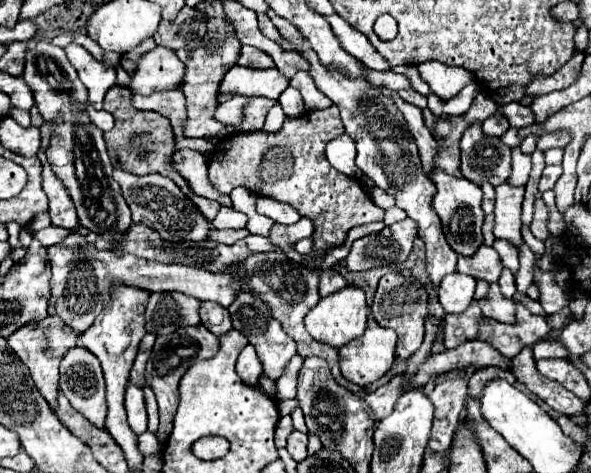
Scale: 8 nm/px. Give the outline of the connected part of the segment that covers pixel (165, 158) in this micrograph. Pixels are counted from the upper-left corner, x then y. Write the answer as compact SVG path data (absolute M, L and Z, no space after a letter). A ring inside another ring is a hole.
M112 86L106 92L104 98L104 110L110 112L116 120L114 128L110 132L106 132L106 146L112 154L112 164L116 168L134 172L134 174L150 174L150 172L158 172L162 176L168 176L170 180L174 180L178 184L178 188L198 206L198 210L202 210L202 214L208 218L208 222L212 222L212 218L218 214L220 204L214 200L206 200L196 196L190 186L186 184L186 180L174 170L172 164L172 154L176 152L174 148L174 134L172 134L172 126L170 122L162 116L162 114L154 114L154 112L142 112L136 110L132 106L132 92L128 88L122 86Z

